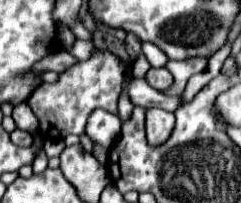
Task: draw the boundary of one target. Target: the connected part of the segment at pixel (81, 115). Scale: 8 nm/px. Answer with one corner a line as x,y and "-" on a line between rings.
96,49
88,61
80,61
78,65
64,71
58,83
40,85
28,105
38,117
40,133
52,139
64,139
66,135
80,135
84,125
94,109
106,109
108,113
118,115
118,95
122,91
124,79
124,63
108,51

